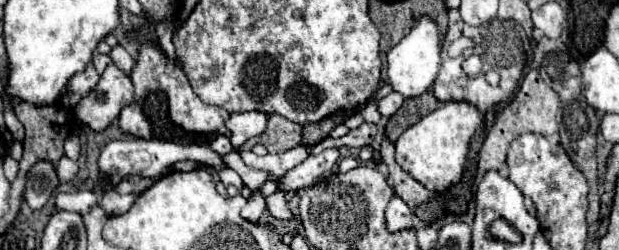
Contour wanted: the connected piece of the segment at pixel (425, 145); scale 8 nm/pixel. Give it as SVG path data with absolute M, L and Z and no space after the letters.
M445 102L441 108L427 114L401 134L395 144L397 164L427 190L443 192L461 180L465 158L469 152L469 140L481 126L481 122L483 114L475 106L467 102Z

